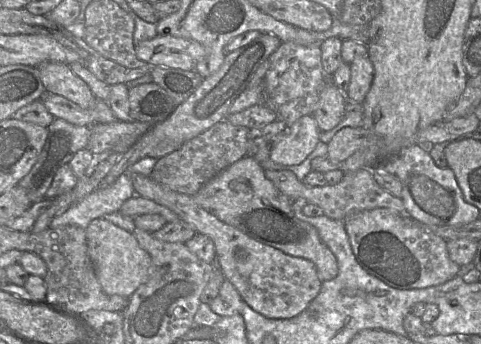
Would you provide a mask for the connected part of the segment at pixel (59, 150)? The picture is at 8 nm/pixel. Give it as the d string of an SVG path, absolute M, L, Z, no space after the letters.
M55 118L47 129L47 139L37 162L18 184L26 191L28 198L33 204L45 199L46 193L58 169L68 164L78 151L88 148L91 137L90 127L76 126L61 118Z

